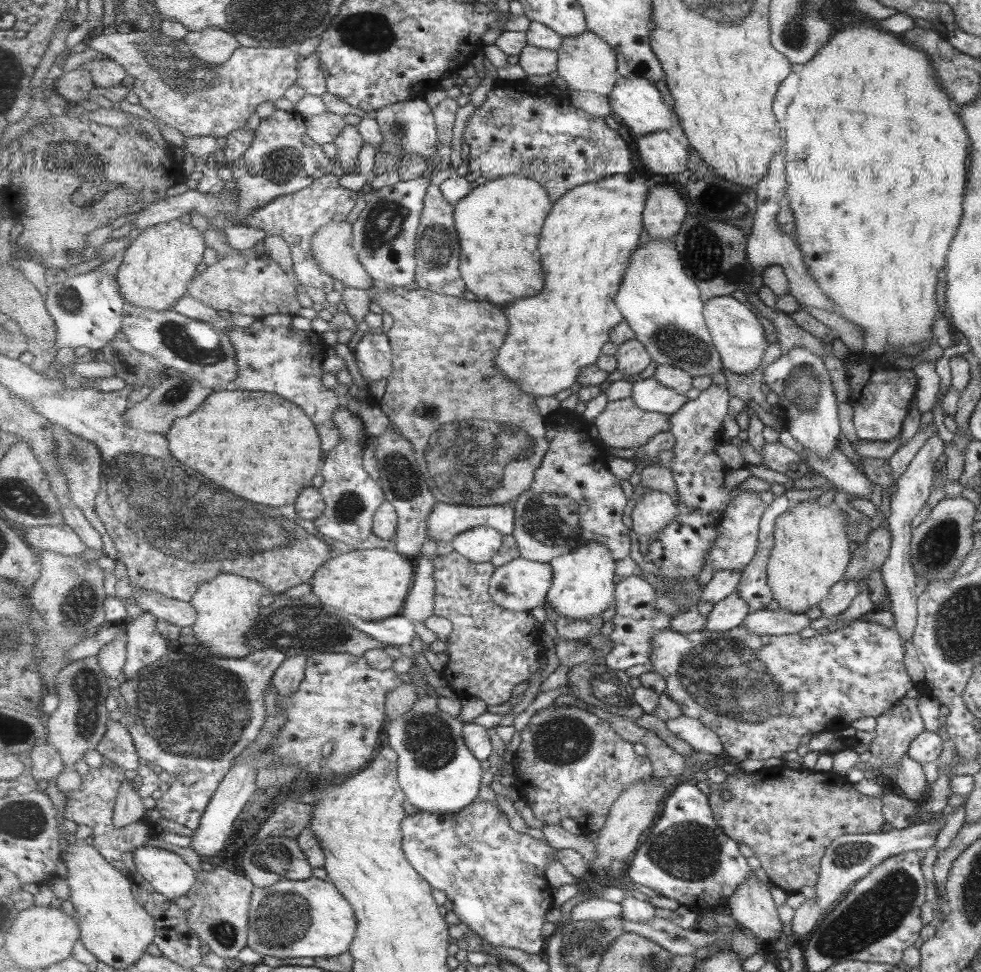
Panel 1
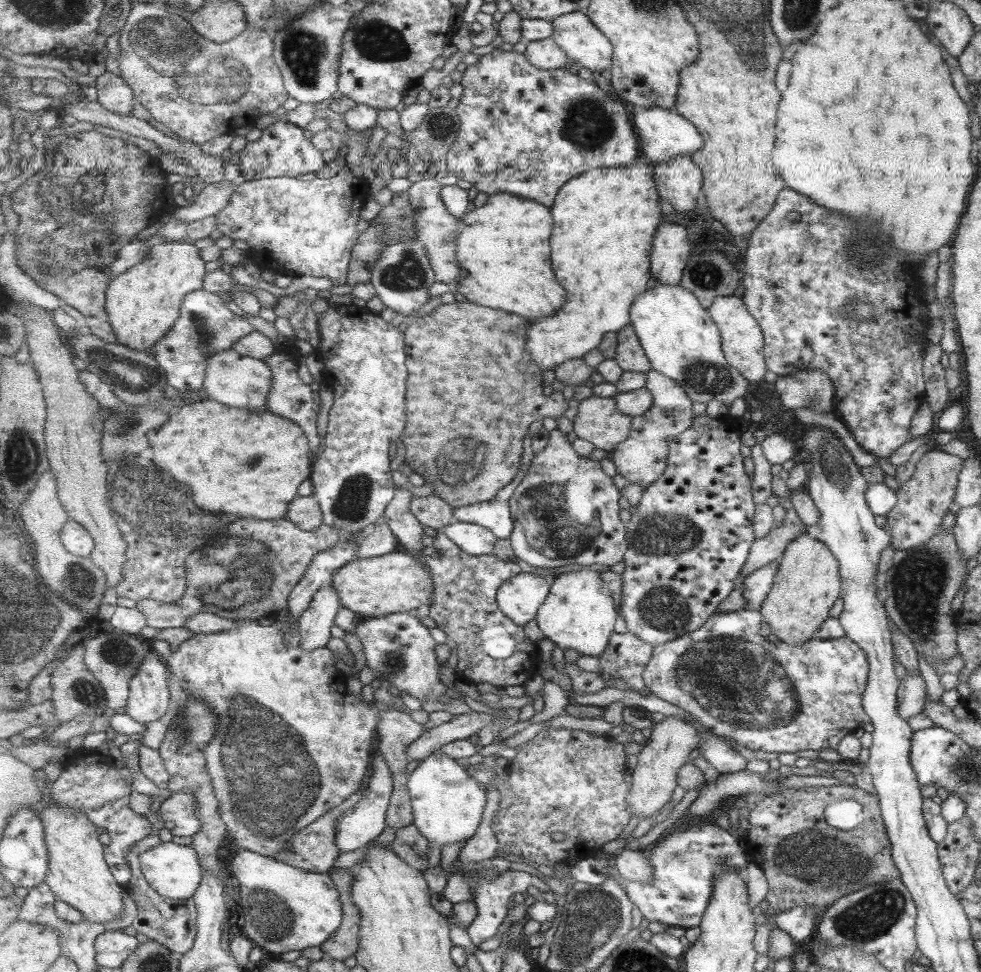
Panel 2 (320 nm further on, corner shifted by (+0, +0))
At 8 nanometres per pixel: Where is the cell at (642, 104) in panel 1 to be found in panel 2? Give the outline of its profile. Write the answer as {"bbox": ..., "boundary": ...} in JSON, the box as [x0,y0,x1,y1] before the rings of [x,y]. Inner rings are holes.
{"bbox":[631,107,705,162],"boundary":[[[661,107],[633,110],[631,122],[641,137],[642,151],[651,162],[669,162],[678,156],[692,156],[704,147],[705,139],[700,129],[676,111],[671,112]]]}

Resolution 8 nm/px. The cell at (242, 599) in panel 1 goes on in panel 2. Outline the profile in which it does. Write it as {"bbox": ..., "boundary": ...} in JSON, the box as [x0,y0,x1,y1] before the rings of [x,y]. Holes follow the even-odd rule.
{"bbox":[152,618,399,856],"boundary":[[[251,618],[239,620],[237,628],[226,630],[221,634],[203,634],[196,633],[193,638],[182,642],[178,646],[173,646],[170,642],[164,640],[154,640],[152,650],[166,660],[169,673],[181,682],[182,690],[188,697],[202,700],[211,710],[219,716],[217,721],[215,739],[204,748],[208,760],[208,771],[212,776],[217,798],[220,800],[220,813],[224,822],[228,826],[229,834],[233,842],[237,842],[239,848],[256,852],[263,856],[276,856],[282,848],[288,846],[288,840],[293,836],[305,831],[305,828],[311,827],[315,821],[320,820],[327,815],[332,808],[342,805],[357,789],[360,789],[365,782],[365,774],[369,772],[371,764],[371,746],[375,740],[375,734],[378,734],[378,724],[380,722],[380,712],[383,709],[399,708],[393,704],[387,707],[384,704],[373,701],[373,707],[368,707],[362,700],[353,696],[347,690],[345,676],[333,661],[333,652],[329,648],[321,647],[314,651],[305,650],[302,647],[302,636],[297,629],[284,627],[281,623],[271,621],[262,622]]]}

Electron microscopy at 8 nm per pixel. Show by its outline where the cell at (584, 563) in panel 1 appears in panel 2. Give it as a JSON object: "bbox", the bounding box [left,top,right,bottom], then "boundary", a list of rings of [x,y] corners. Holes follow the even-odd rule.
{"bbox":[536,567,620,657],"boundary":[[[585,567],[576,572],[563,573],[554,581],[536,622],[544,636],[561,650],[576,650],[583,656],[599,657],[609,648],[616,622],[620,616],[612,590],[601,580],[601,572]]]}

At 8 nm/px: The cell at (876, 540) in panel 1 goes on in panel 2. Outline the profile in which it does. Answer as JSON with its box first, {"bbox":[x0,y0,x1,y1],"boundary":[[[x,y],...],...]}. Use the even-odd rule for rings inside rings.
{"bbox":[884,451,964,551],"boundary":[[[927,451],[915,463],[915,469],[908,481],[900,484],[895,494],[898,502],[884,517],[884,531],[892,537],[889,546],[895,551],[924,546],[940,528],[941,518],[954,498],[956,484],[964,461],[957,455],[945,451]]]}

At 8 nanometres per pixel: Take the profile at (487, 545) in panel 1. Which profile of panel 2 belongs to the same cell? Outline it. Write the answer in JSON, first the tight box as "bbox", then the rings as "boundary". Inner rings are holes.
{"bbox":[444,520,499,556],"boundary":[[[456,520],[454,524],[444,528],[450,540],[472,556],[487,556],[495,553],[499,538],[479,524]]]}

